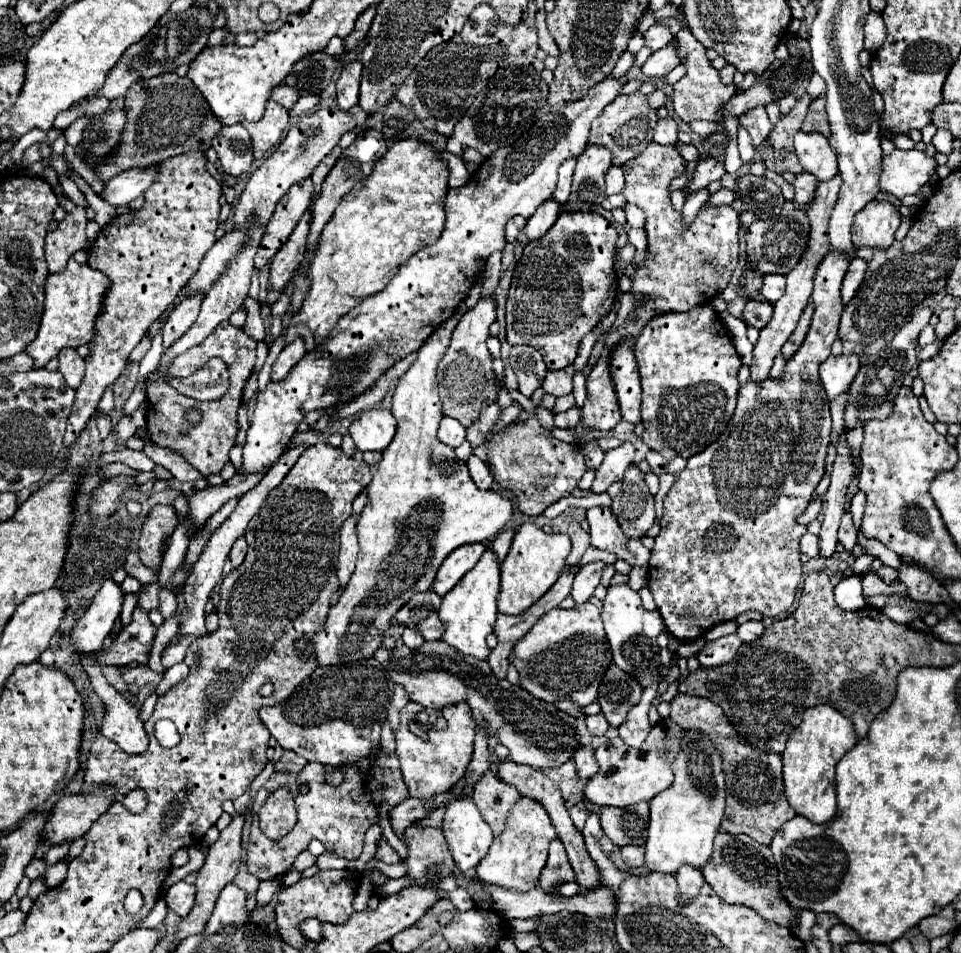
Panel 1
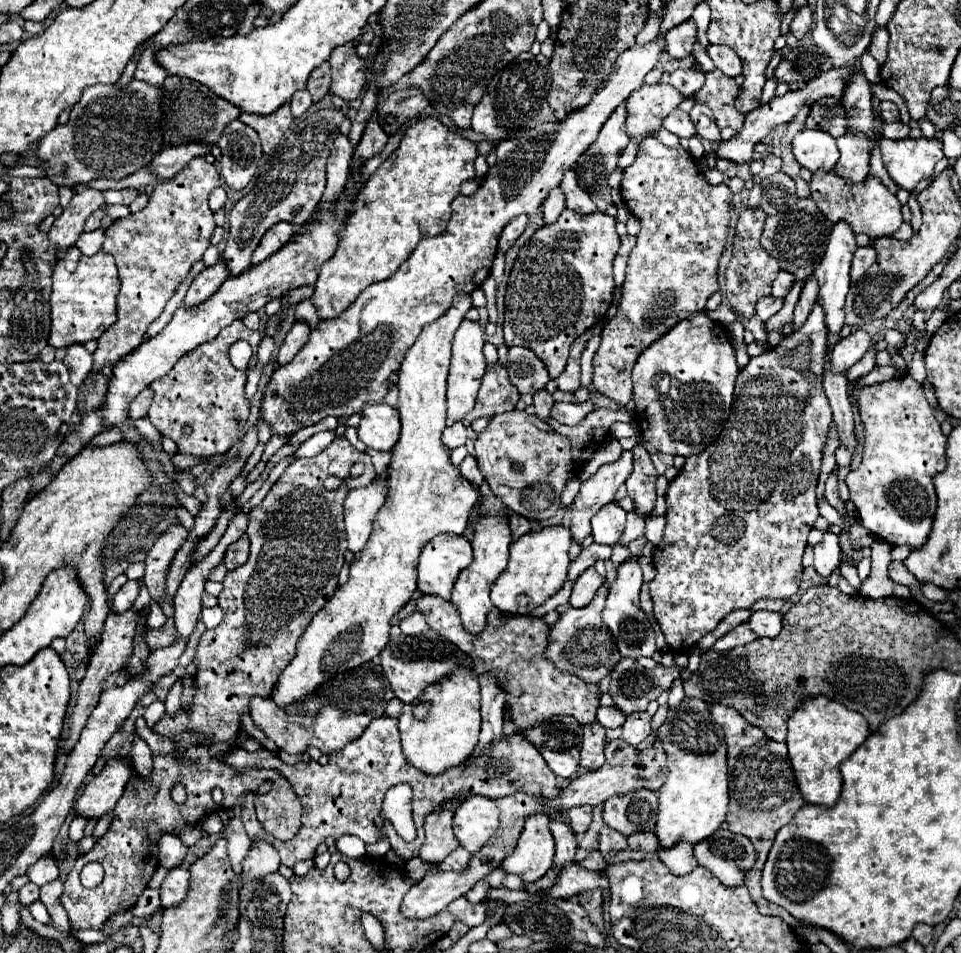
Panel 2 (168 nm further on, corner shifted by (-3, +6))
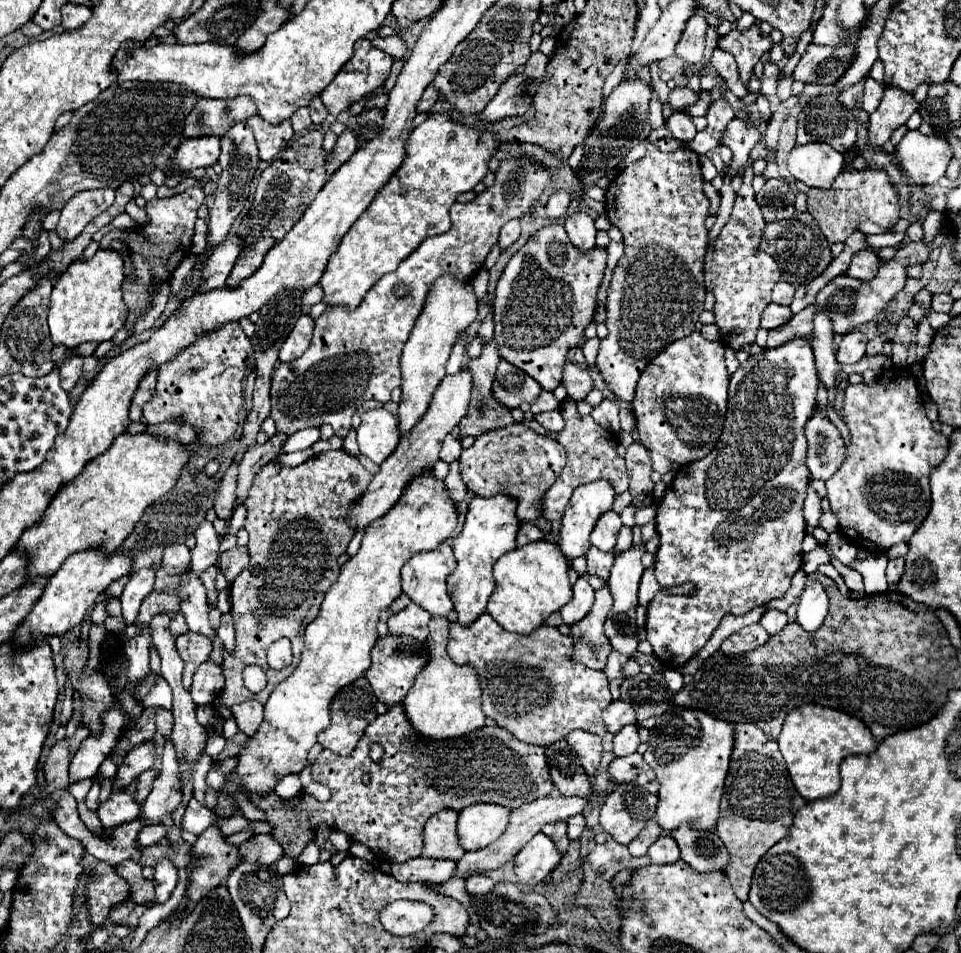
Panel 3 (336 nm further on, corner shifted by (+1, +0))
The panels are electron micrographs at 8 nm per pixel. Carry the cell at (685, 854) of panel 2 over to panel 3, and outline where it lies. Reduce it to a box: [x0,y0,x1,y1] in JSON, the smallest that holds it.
[649,834,681,864]

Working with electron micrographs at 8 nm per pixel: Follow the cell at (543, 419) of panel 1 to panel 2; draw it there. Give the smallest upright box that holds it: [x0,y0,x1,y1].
[533,390,553,420]

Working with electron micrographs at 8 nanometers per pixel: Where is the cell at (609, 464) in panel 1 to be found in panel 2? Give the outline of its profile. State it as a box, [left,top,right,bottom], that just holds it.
[569,450,631,544]

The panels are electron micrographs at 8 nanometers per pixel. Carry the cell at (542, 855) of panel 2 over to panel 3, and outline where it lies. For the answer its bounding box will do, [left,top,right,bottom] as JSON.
[513,832,561,886]

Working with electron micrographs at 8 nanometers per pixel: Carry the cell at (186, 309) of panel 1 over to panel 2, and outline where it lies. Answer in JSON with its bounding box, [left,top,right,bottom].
[183,258,229,306]

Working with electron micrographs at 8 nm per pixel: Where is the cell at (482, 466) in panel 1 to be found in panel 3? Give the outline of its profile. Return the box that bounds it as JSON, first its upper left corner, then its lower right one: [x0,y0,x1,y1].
[445,460,469,502]

